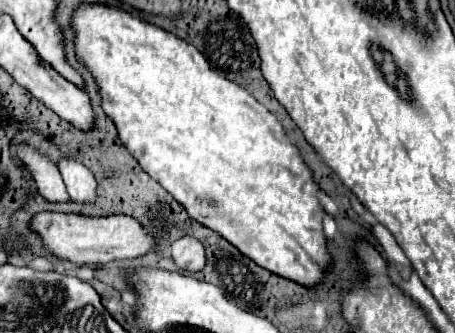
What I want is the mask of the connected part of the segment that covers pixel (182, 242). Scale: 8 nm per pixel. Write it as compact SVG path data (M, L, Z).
M182 236L172 244L172 258L178 268L188 272L200 272L206 266L204 246L192 236Z

